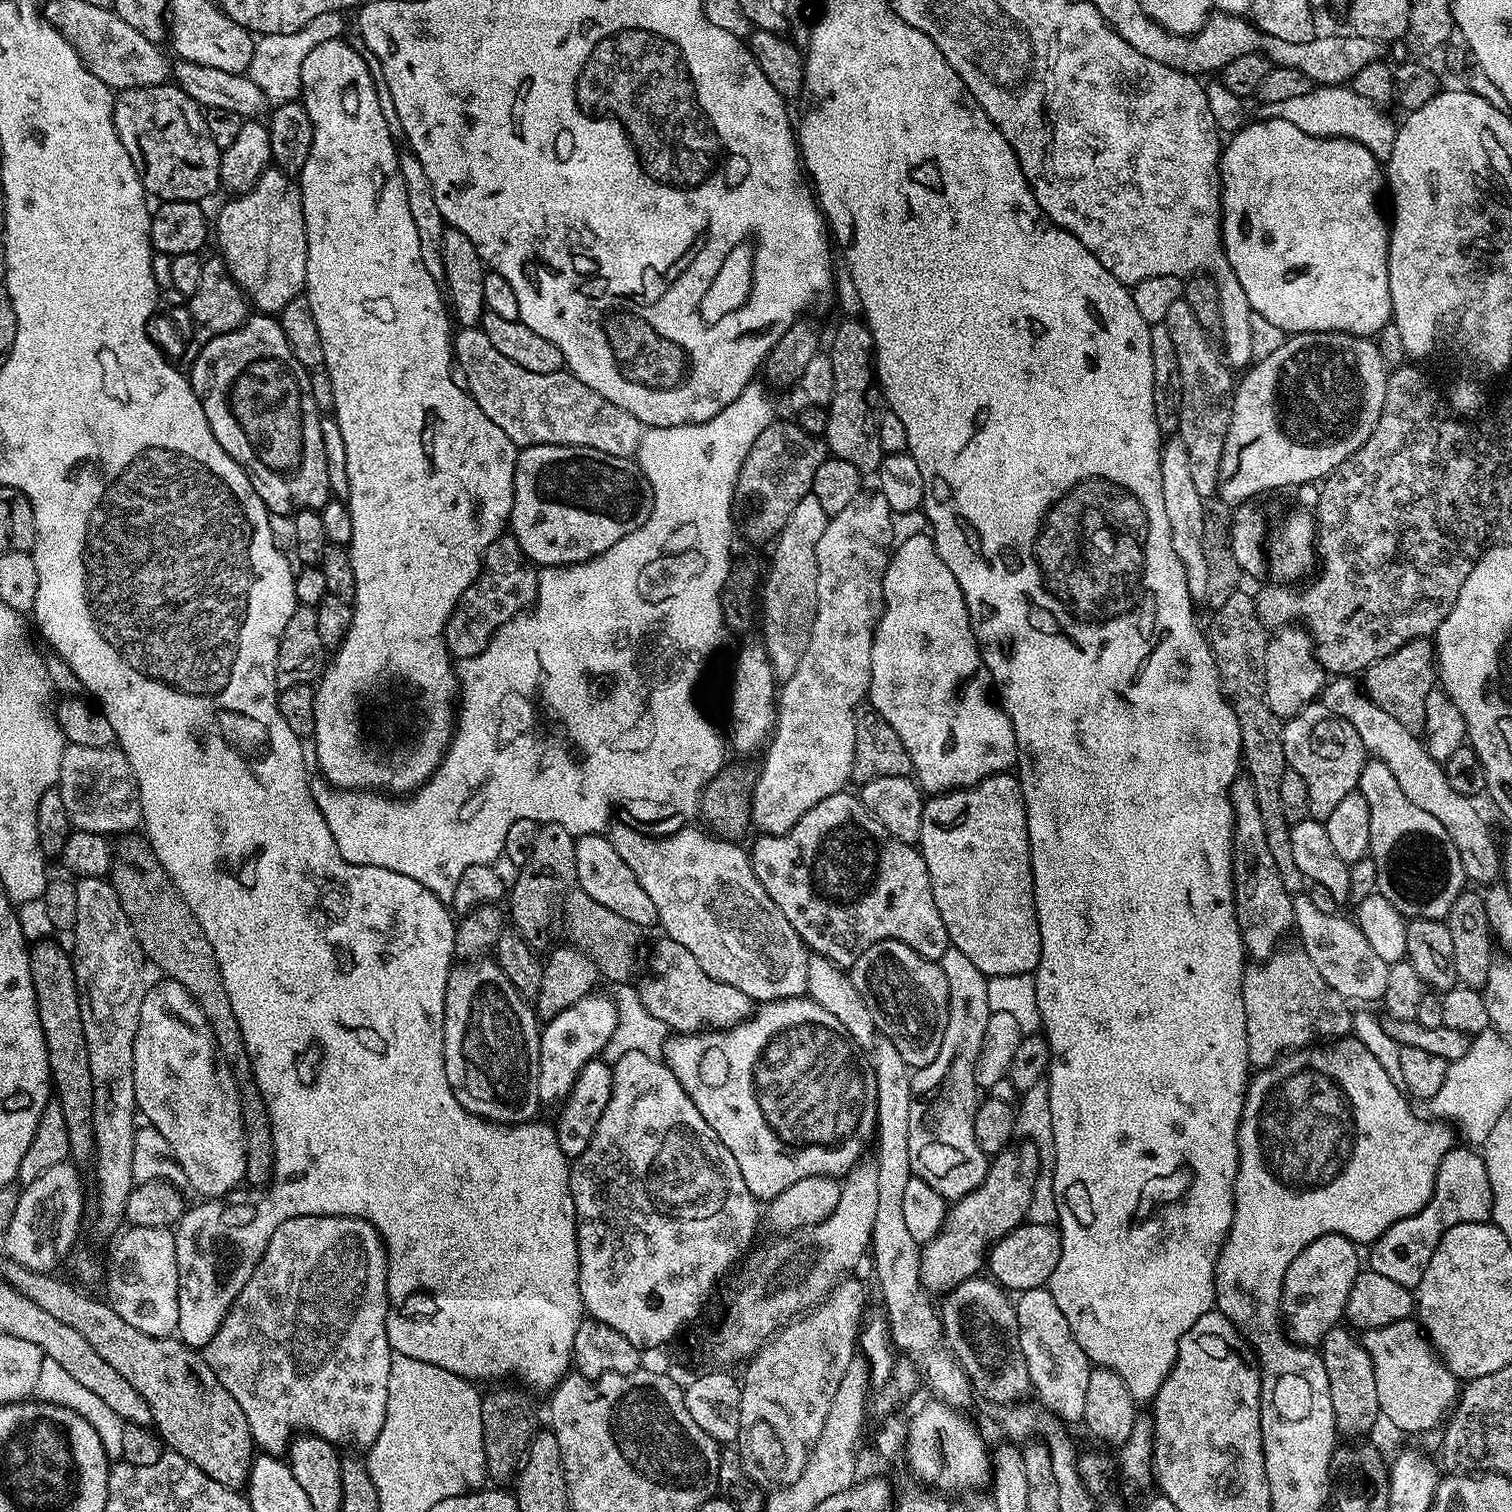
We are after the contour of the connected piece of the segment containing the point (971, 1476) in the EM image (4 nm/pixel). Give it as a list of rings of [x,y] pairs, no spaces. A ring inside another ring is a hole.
[[[935,1398],[929,1399],[929,1404],[924,1404],[912,1416],[912,1421],[907,1421],[908,1438],[904,1442],[904,1452],[908,1456],[908,1464],[920,1476],[928,1476],[933,1484],[933,1489],[941,1493],[956,1492],[959,1488],[976,1490],[981,1487],[980,1483],[987,1481],[990,1476],[990,1448],[984,1445],[982,1437],[976,1433],[976,1428],[960,1418],[961,1413],[951,1404],[945,1404]]]

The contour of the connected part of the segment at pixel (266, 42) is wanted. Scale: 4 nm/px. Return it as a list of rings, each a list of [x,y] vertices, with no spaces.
[[[340,12],[318,14],[302,30],[294,30],[294,34],[270,34],[260,36],[253,43],[252,57],[247,75],[262,90],[265,101],[269,105],[290,104],[299,101],[302,96],[302,62],[306,62],[306,54],[314,50],[314,46],[322,46],[327,40],[338,40],[345,35],[344,20]]]

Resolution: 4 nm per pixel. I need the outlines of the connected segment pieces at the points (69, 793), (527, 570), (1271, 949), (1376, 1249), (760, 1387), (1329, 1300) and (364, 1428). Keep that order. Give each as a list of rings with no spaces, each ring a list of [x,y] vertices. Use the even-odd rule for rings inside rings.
[[[65,745],[56,789],[66,807],[67,816],[77,831],[107,836],[115,835],[114,832],[126,834],[135,831],[143,821],[133,768],[118,746]]]
[[[502,534],[490,542],[484,551],[480,573],[470,586],[466,586],[444,627],[444,641],[449,654],[457,661],[482,654],[501,626],[531,609],[536,602],[537,586],[537,565],[533,564],[511,534]]]
[[[1246,774],[1237,776],[1230,786],[1228,796],[1232,799],[1232,817],[1236,823],[1232,843],[1232,885],[1236,887],[1236,921],[1240,927],[1240,936],[1244,940],[1245,953],[1253,961],[1263,962],[1276,955],[1281,947],[1280,939],[1288,931],[1293,931],[1296,922],[1292,909],[1294,896],[1286,890],[1286,886],[1282,886],[1278,866],[1270,854],[1270,846],[1266,846],[1266,829],[1262,827],[1262,814],[1258,811],[1258,794],[1254,794],[1254,782],[1250,782]]]
[[[1453,1146],[1442,1158],[1430,1202],[1426,1202],[1418,1214],[1410,1214],[1410,1218],[1394,1222],[1371,1245],[1369,1252],[1372,1253],[1368,1260],[1366,1256],[1366,1264],[1371,1271],[1391,1278],[1398,1282],[1398,1286],[1415,1290],[1422,1282],[1422,1274],[1426,1274],[1426,1266],[1430,1266],[1430,1258],[1434,1258],[1434,1250],[1438,1250],[1438,1242],[1442,1242],[1446,1230],[1459,1224],[1482,1224],[1491,1217],[1492,1191],[1483,1155],[1471,1147],[1463,1147]]]
[[[841,1279],[836,1287],[815,1308],[805,1312],[803,1316],[793,1320],[791,1324],[784,1325],[751,1360],[747,1361],[745,1368],[748,1369],[745,1370],[744,1376],[742,1375],[742,1383],[740,1385],[742,1414],[740,1415],[738,1451],[740,1454],[740,1465],[744,1467],[744,1473],[757,1486],[765,1486],[764,1484],[772,1484],[768,1486],[783,1486],[794,1483],[806,1466],[810,1446],[816,1443],[818,1434],[822,1434],[822,1426],[826,1422],[826,1414],[830,1410],[830,1402],[834,1402],[834,1393],[837,1392],[838,1386],[842,1382],[842,1374],[846,1374],[846,1366],[850,1366],[850,1362],[858,1355],[860,1326],[866,1314],[866,1311],[864,1312],[864,1288],[858,1281],[852,1279]]]
[[[1331,1232],[1306,1246],[1286,1270],[1281,1300],[1282,1320],[1289,1337],[1305,1347],[1315,1347],[1343,1319],[1350,1287],[1362,1266],[1359,1249],[1344,1235]]]
[[[291,1216],[286,1222],[282,1222],[282,1226],[278,1226],[278,1230],[274,1230],[274,1234],[268,1240],[266,1250],[262,1254],[262,1258],[258,1262],[258,1266],[254,1270],[251,1278],[246,1282],[246,1286],[242,1286],[242,1290],[238,1294],[238,1298],[233,1302],[231,1310],[226,1314],[226,1318],[222,1322],[222,1326],[218,1330],[218,1334],[214,1334],[214,1338],[202,1349],[204,1361],[210,1366],[210,1370],[214,1370],[214,1374],[218,1378],[218,1382],[222,1382],[222,1386],[226,1386],[226,1390],[230,1394],[230,1398],[234,1398],[234,1402],[238,1402],[238,1406],[242,1406],[242,1410],[246,1414],[246,1422],[250,1426],[250,1434],[252,1435],[252,1443],[261,1453],[270,1456],[280,1456],[287,1453],[288,1445],[292,1443],[294,1434],[311,1434],[322,1438],[326,1442],[337,1446],[343,1444],[357,1444],[361,1450],[371,1448],[372,1443],[378,1438],[378,1434],[382,1430],[382,1422],[386,1422],[386,1398],[388,1397],[388,1375],[390,1374],[390,1362],[394,1355],[391,1346],[388,1345],[386,1338],[386,1314],[388,1313],[388,1253],[384,1247],[384,1241],[380,1239],[379,1232],[374,1226],[367,1224],[365,1220],[358,1218],[350,1218],[349,1216]]]

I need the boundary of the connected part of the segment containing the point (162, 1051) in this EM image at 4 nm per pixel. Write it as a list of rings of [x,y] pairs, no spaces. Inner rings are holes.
[[[164,978],[161,981],[161,984],[153,983],[149,987],[146,998],[142,1002],[142,1014],[138,1022],[138,1034],[134,1038],[134,1094],[136,1095],[136,1106],[139,1115],[147,1123],[152,1124],[154,1130],[158,1130],[158,1134],[162,1134],[162,1138],[166,1138],[166,1142],[170,1142],[170,1150],[184,1171],[184,1179],[187,1187],[192,1187],[200,1195],[197,1197],[219,1198],[225,1196],[227,1192],[237,1191],[245,1183],[246,1150],[244,1149],[244,1123],[242,1122],[242,1114],[240,1113],[240,1092],[236,1089],[232,1071],[229,1068],[223,1067],[221,1061],[218,1059],[216,1040],[212,1037],[212,1031],[206,1022],[206,1014],[202,1014],[198,1002],[177,980]]]

